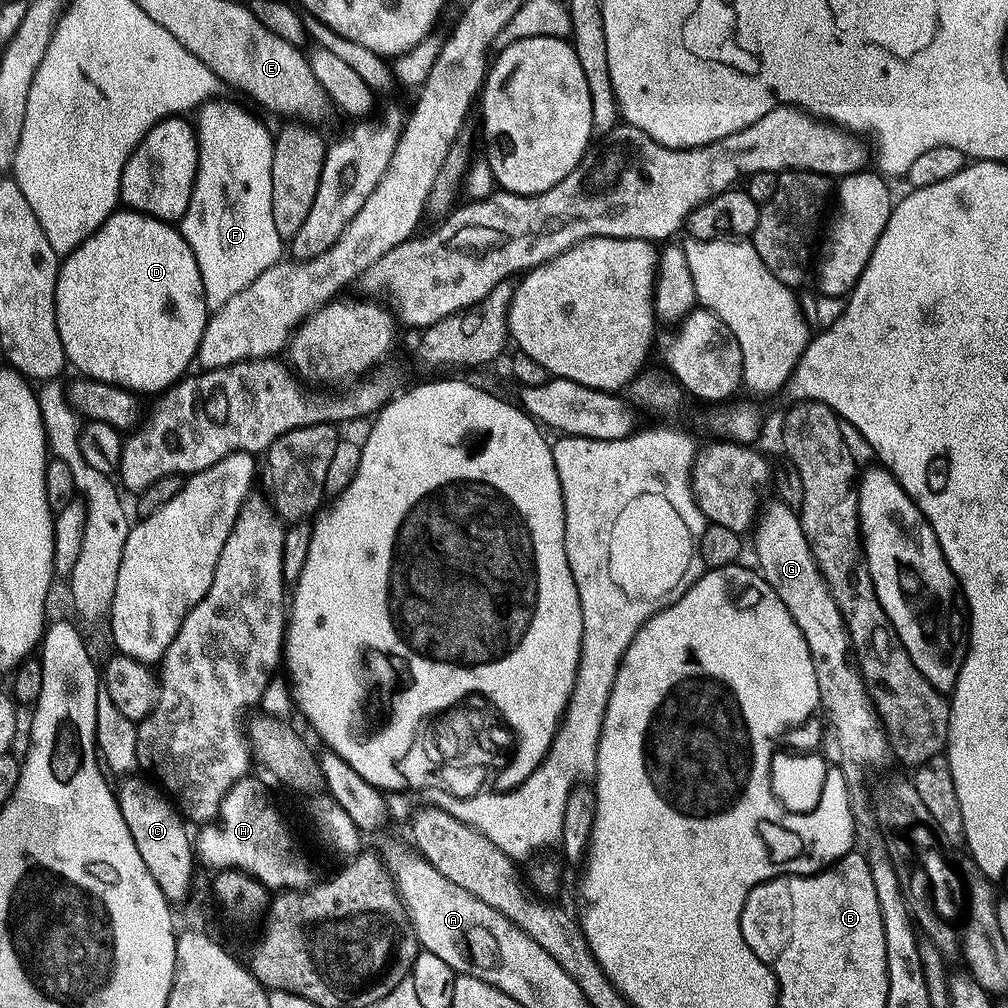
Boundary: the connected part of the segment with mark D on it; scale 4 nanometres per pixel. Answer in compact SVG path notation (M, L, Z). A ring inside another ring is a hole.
M131 210L113 212L106 218L106 222L102 222L102 226L98 226L98 230L91 232L79 246L63 257L60 273L56 279L56 325L58 334L62 338L65 361L71 367L73 364L80 371L77 373L81 377L116 384L119 388L126 388L129 392L137 394L163 393L191 369L188 367L196 360L196 351L202 342L202 334L209 315L210 310L206 306L206 298L202 290L202 274L198 274L198 262L194 262L194 254L185 242L179 227L173 226L166 220L155 220L153 216L147 216L141 212Z

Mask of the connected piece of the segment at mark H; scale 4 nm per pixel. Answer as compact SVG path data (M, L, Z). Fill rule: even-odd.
M249 774L242 777L222 798L220 814L214 822L209 822L199 829L200 833L194 836L194 852L204 864L209 864L212 870L222 868L237 868L262 882L269 890L303 890L313 883L312 864L308 861L306 853L300 849L292 828L288 825L286 817L280 813L278 805L272 801L268 788L260 780L255 780L255 775Z

